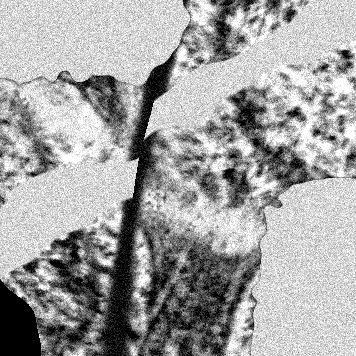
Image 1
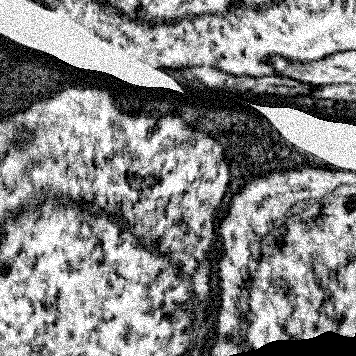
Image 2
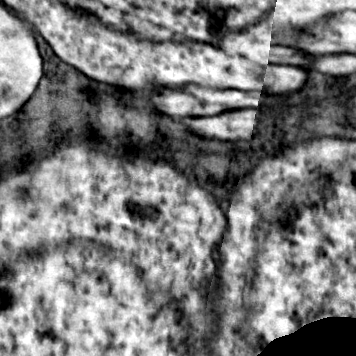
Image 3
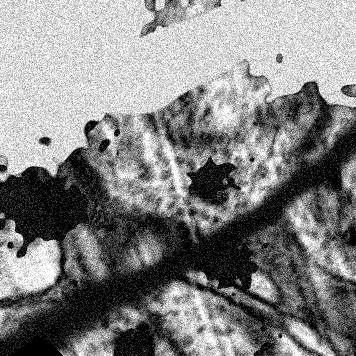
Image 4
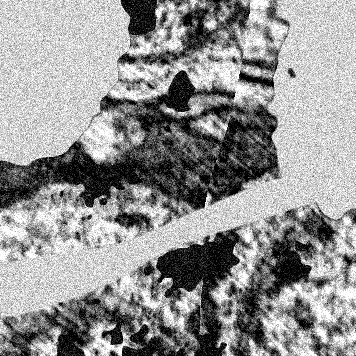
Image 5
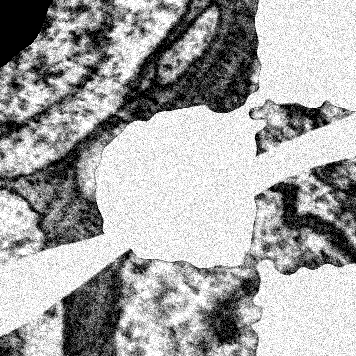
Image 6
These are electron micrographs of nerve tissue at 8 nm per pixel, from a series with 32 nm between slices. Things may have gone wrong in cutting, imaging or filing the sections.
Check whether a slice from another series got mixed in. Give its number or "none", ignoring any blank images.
none

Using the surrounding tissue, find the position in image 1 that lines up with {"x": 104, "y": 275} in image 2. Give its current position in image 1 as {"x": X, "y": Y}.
{"x": 318, "y": 121}

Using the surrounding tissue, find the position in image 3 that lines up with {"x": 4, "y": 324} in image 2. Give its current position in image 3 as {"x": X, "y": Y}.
{"x": 12, "y": 355}

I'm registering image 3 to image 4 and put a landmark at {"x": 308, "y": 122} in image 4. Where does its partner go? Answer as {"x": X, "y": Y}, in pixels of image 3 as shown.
{"x": 194, "y": 315}

